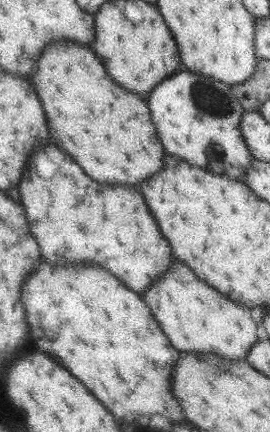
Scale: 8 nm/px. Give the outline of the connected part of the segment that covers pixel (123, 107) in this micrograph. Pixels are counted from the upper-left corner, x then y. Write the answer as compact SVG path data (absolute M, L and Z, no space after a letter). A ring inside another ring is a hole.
M62 41L52 43L50 47L42 51L36 63L36 69L32 71L30 77L32 77L36 97L42 103L46 123L48 123L48 133L54 139L54 145L66 151L90 179L104 183L104 185L118 185L118 183L136 185L144 181L148 175L154 175L158 173L158 169L162 169L164 151L150 123L146 104L142 103L142 99L138 99L136 95L132 95L130 91L112 83L104 67L96 61L92 51L72 45L72 43L62 43Z

